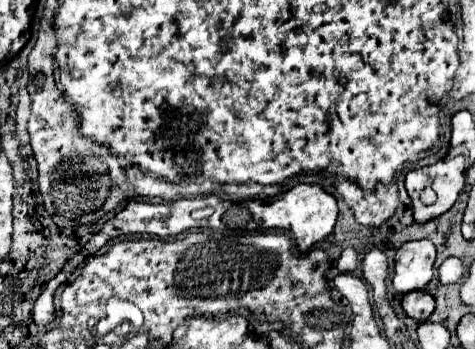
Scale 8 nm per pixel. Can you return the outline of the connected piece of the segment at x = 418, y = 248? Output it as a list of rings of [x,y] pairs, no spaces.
[[[430,240],[406,242],[396,252],[396,268],[394,268],[394,290],[400,294],[412,290],[424,290],[432,280],[436,260],[436,248]]]

